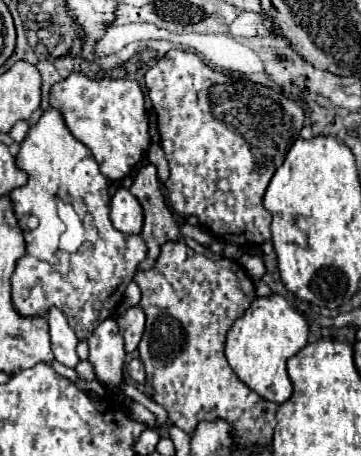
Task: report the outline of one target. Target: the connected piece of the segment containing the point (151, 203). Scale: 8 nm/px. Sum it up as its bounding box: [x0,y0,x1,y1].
[129,164,183,270]

